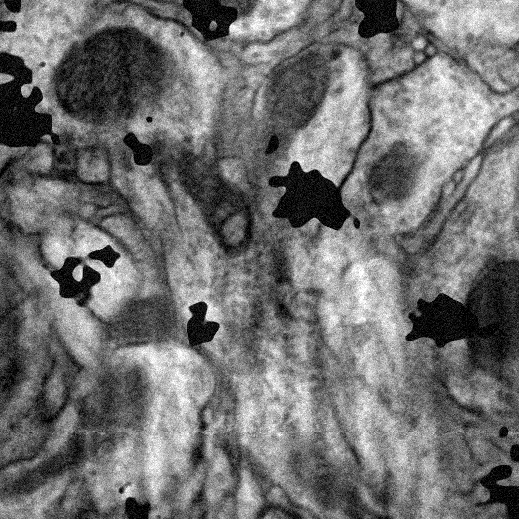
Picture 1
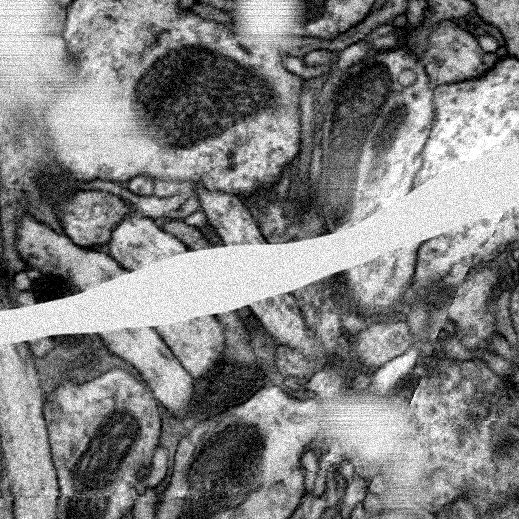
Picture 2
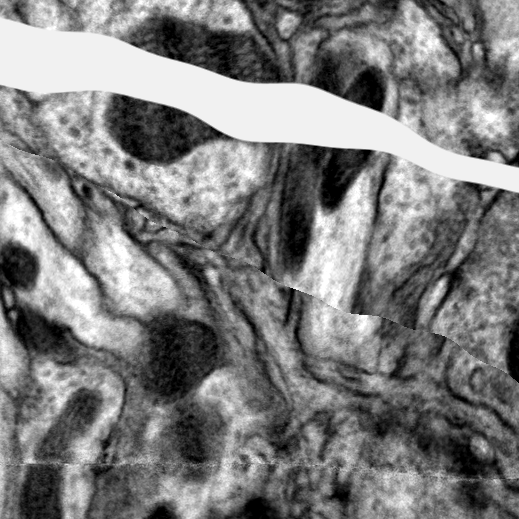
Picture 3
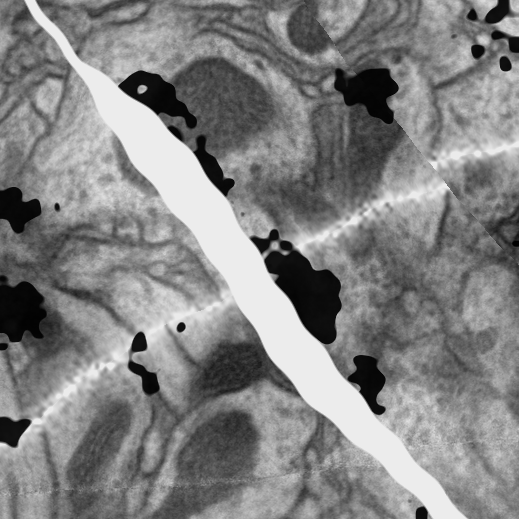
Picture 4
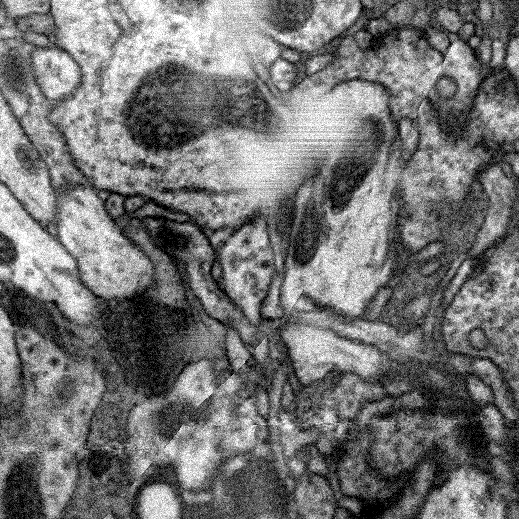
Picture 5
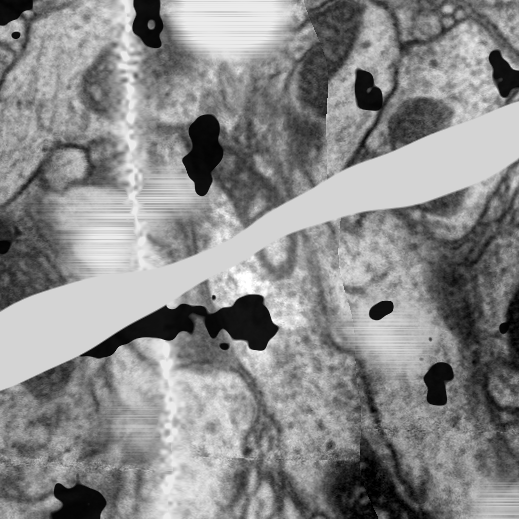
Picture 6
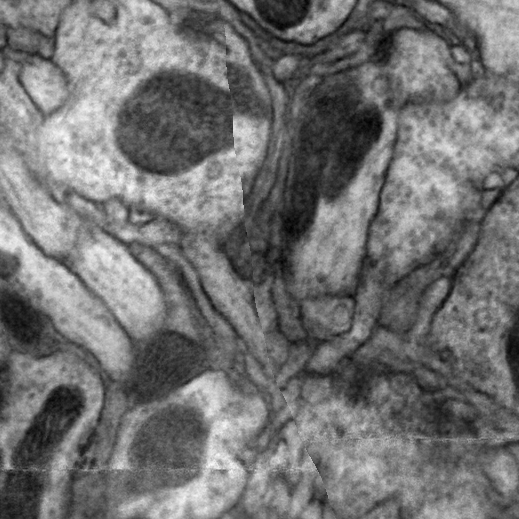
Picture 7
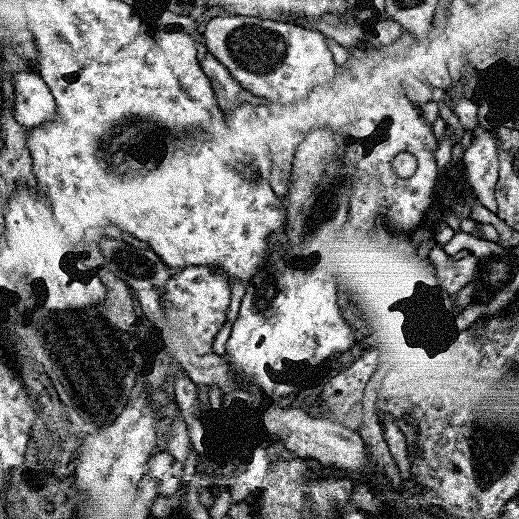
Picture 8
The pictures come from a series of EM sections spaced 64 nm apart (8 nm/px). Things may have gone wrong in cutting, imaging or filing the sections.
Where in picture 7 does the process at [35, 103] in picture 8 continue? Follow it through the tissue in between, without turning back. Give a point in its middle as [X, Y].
[44, 80]

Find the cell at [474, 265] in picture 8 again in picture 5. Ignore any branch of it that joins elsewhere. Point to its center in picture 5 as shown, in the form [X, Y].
[503, 191]

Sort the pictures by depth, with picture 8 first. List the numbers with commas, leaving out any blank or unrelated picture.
8, 5, 3, 7, 2, 4, 1, 6

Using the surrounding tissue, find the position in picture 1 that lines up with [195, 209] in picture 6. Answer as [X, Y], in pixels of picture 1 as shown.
[161, 213]

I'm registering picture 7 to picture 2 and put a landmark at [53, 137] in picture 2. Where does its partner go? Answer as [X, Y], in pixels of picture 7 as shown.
[31, 149]

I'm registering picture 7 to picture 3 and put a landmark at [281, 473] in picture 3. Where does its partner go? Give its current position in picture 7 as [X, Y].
[259, 478]

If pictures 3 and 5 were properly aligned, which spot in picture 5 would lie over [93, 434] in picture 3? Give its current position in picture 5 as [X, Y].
[75, 418]

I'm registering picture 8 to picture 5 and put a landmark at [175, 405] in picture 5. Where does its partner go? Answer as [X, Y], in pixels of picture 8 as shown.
[118, 430]

